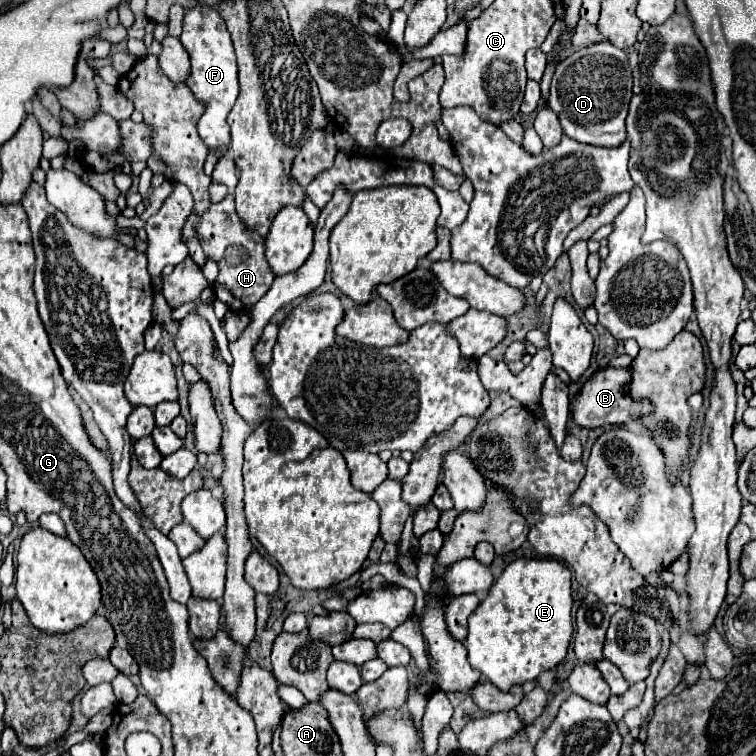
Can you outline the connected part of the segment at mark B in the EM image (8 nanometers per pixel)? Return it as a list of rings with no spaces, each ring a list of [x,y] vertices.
[[[602,368],[594,372],[582,390],[570,400],[570,414],[572,420],[582,428],[598,428],[608,424],[624,424],[626,420],[636,420],[636,416],[648,414],[648,402],[636,402],[628,396],[628,382],[630,382],[630,368]]]

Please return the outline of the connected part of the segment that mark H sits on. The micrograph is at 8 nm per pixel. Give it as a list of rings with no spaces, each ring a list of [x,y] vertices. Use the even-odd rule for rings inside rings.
[[[228,194],[222,202],[212,204],[210,210],[200,218],[198,238],[208,258],[216,260],[220,266],[220,274],[214,282],[214,294],[220,302],[236,312],[250,310],[270,288],[274,274],[264,256],[264,238],[260,234],[248,232],[240,222],[234,210],[234,198]]]

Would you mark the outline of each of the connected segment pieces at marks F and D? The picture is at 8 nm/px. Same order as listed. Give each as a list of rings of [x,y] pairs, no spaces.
[[[194,6],[184,16],[184,30],[180,36],[182,46],[190,54],[192,70],[186,80],[186,86],[194,92],[198,100],[206,104],[206,110],[198,122],[198,134],[208,146],[210,152],[220,152],[230,144],[230,128],[226,124],[226,116],[232,110],[238,96],[238,76],[236,76],[236,56],[232,48],[230,34],[226,30],[224,18],[210,6]]]
[[[602,40],[600,44],[592,44],[570,54],[556,66],[548,106],[556,112],[568,138],[582,144],[614,148],[626,140],[624,120],[630,98],[632,68],[628,64],[626,52],[612,46],[612,42]]]

